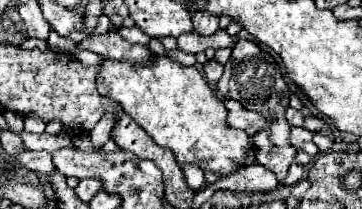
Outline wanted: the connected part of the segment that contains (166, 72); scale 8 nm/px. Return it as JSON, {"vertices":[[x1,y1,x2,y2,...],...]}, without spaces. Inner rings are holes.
{"vertices":[[154,56,150,66,104,58,96,84,98,92,120,104,156,144,170,148,180,166,194,164,218,178,228,178,250,162,250,154,256,154,246,132,228,126,228,110,222,98,216,96,194,66,182,66,166,56]]}

